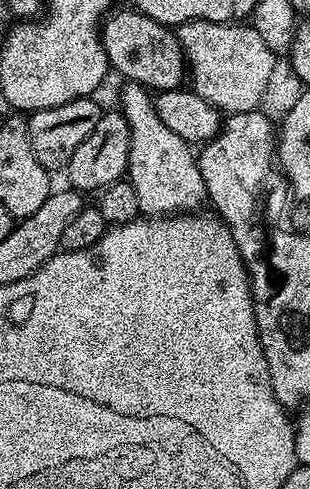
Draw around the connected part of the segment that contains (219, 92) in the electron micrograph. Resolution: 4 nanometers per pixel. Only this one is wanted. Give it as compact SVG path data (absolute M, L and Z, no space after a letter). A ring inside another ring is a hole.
M193 19L177 28L182 41L182 54L188 64L188 79L194 92L223 113L253 111L266 95L274 75L276 56L264 43L253 25L213 23ZM246 26L246 27L242 27Z

